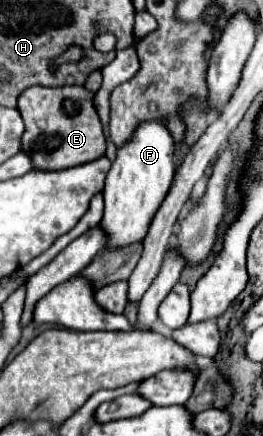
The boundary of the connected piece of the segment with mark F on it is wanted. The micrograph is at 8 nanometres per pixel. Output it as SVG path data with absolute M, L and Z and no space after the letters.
M145 121L137 127L131 141L117 149L117 159L105 181L105 215L99 223L101 231L107 235L107 247L121 249L133 243L141 243L149 231L149 225L161 207L169 185L173 181L173 137L165 123Z

